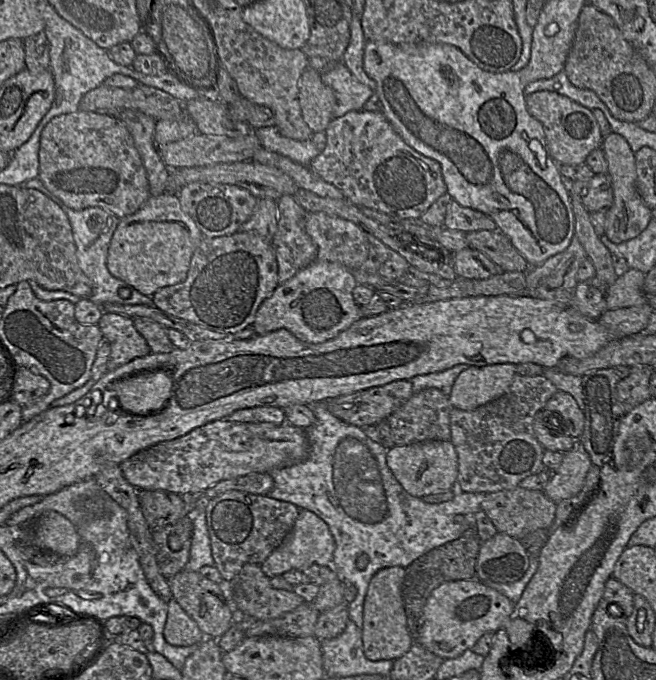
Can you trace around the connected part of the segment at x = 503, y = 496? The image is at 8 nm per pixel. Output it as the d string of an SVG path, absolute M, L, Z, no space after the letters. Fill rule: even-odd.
M519 486L485 494L481 509L490 518L497 531L518 540L539 529L549 528L555 518L556 503L542 490L528 490Z

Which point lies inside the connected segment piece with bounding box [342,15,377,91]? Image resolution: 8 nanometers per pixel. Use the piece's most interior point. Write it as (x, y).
(353, 57)

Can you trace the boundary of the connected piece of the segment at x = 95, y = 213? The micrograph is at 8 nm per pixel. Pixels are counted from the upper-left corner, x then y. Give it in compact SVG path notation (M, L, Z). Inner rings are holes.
M39 178L28 180L22 183L20 187L40 191L66 213L72 227L79 266L93 284L93 292L89 298L91 301L99 306L106 303L153 305L153 299L151 296L143 295L134 288L131 288L131 294L128 299L121 297L119 291L131 286L114 277L107 268L108 249L112 236L121 220L119 217L99 207L88 207L82 210L72 209L66 206L58 197L53 195Z

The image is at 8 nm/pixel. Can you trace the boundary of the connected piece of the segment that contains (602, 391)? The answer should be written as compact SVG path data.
M615 366L590 371L582 378L582 395L584 402L584 429L578 445L589 455L591 463L601 467L609 462L613 455L613 446L618 434L619 424L625 412L616 394L617 383L631 372L627 366Z

